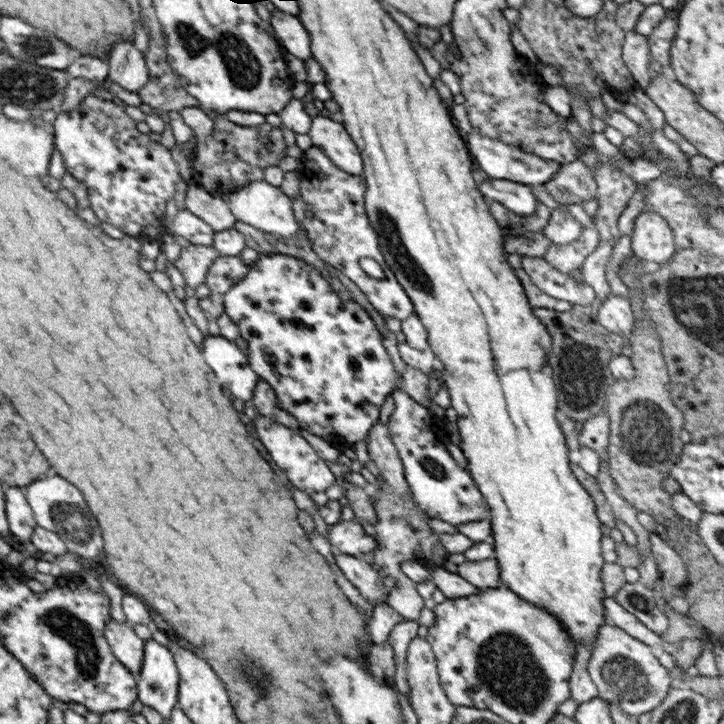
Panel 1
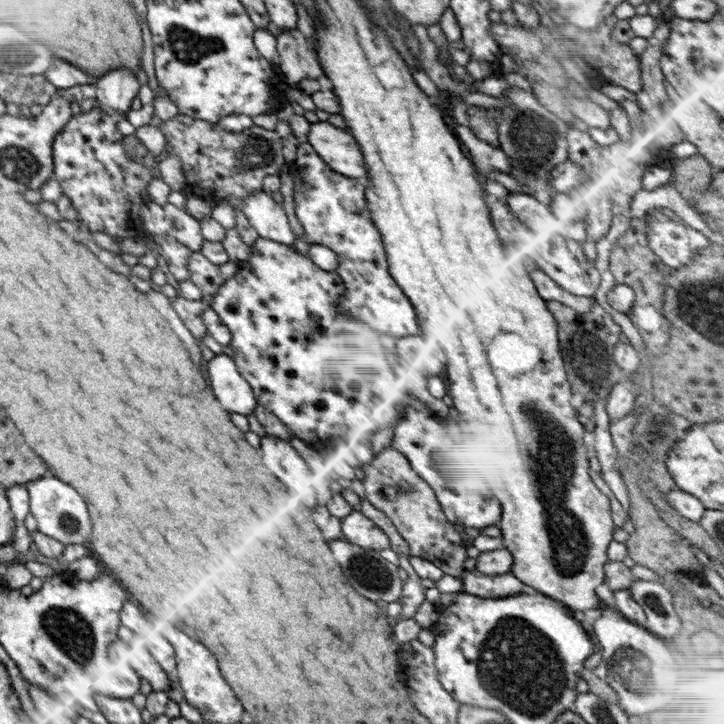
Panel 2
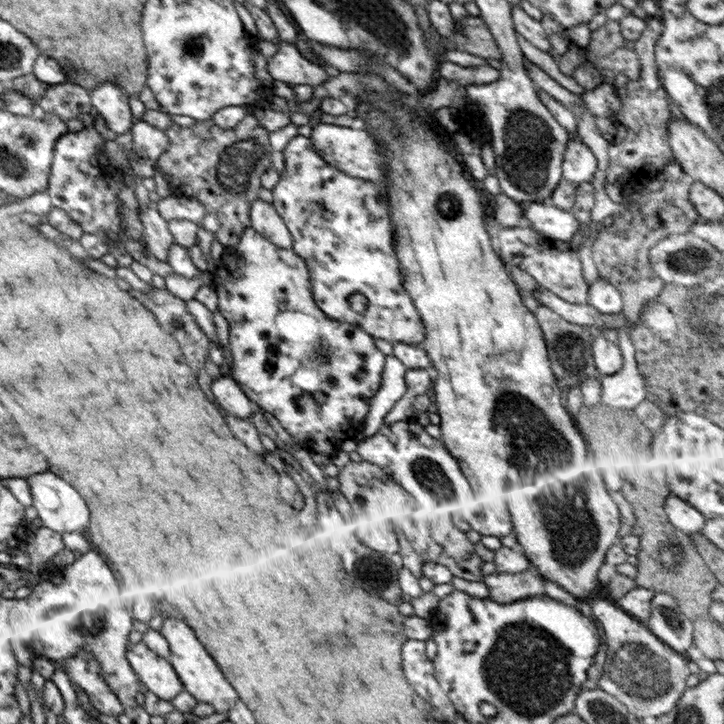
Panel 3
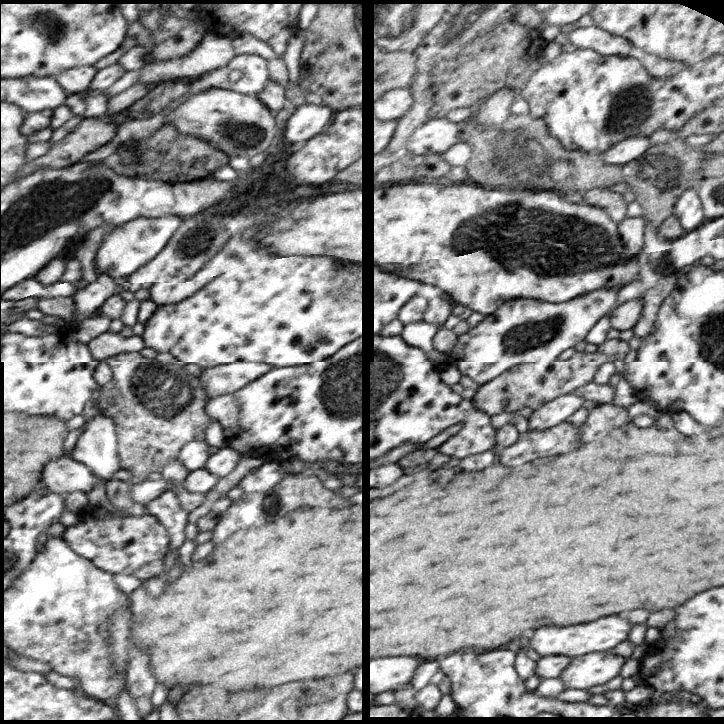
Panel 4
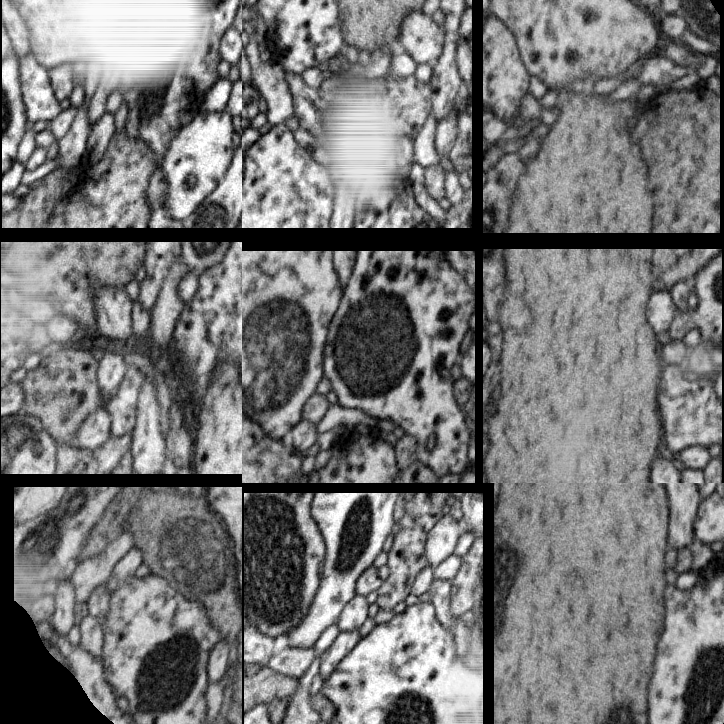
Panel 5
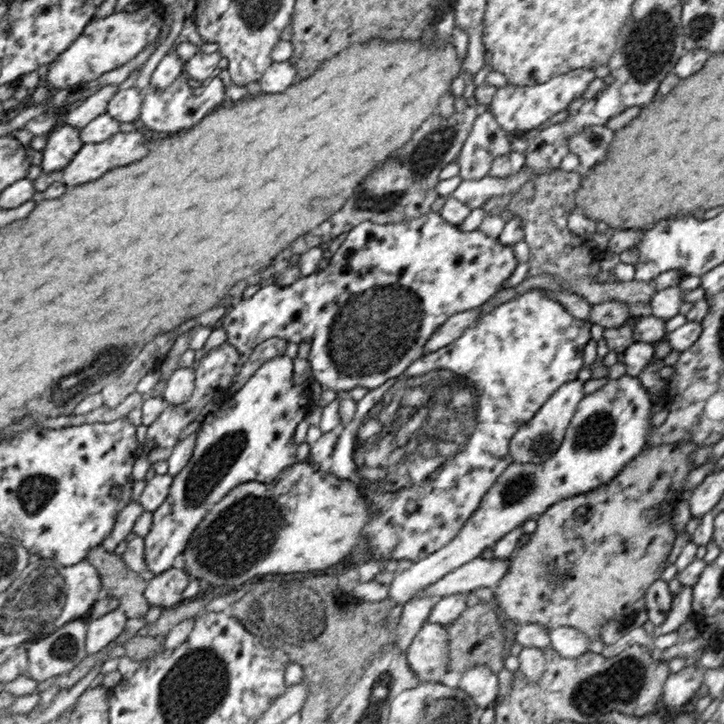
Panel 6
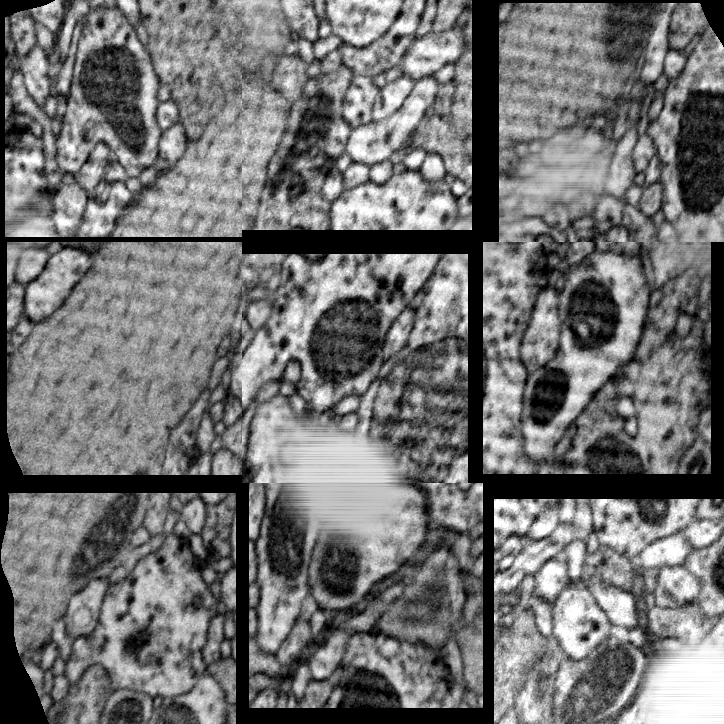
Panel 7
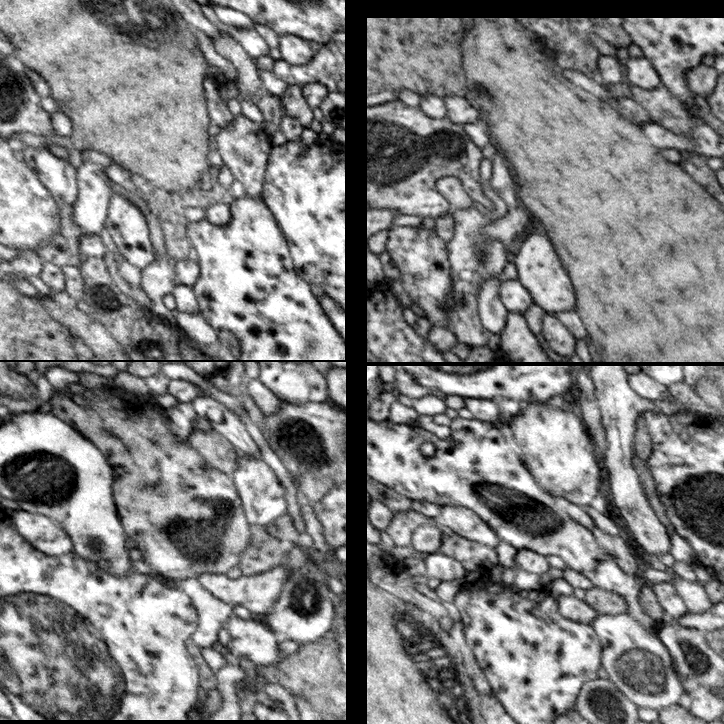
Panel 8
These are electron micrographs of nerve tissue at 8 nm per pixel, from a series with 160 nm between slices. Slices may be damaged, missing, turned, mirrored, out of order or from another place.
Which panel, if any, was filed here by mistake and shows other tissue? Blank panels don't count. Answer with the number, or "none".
none

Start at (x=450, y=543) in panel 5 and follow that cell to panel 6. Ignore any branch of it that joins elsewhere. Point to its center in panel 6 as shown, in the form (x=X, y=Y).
(x=179, y=383)

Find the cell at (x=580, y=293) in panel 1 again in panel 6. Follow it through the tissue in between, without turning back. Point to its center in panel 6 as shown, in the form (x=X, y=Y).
(x=416, y=611)

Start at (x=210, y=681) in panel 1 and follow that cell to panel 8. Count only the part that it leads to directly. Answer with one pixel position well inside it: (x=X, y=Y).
(x=539, y=269)

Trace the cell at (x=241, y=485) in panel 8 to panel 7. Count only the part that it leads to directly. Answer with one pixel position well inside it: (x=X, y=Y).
(x=670, y=551)

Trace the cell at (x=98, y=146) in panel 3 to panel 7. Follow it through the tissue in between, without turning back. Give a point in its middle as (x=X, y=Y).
(x=375, y=59)

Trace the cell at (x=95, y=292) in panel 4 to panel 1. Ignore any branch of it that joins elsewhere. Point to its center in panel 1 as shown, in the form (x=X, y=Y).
(x=293, y=36)

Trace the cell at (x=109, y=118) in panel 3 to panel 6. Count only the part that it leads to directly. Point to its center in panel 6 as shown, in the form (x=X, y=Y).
(x=589, y=146)

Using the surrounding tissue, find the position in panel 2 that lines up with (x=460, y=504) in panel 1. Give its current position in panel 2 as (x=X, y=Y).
(x=465, y=499)

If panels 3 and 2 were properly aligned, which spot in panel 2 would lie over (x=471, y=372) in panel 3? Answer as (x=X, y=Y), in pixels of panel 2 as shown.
(x=485, y=365)

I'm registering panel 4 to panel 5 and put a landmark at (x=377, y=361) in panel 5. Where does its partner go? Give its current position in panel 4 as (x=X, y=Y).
(x=377, y=379)

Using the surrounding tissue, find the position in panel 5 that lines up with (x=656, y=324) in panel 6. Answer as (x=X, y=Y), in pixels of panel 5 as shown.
(x=242, y=71)

